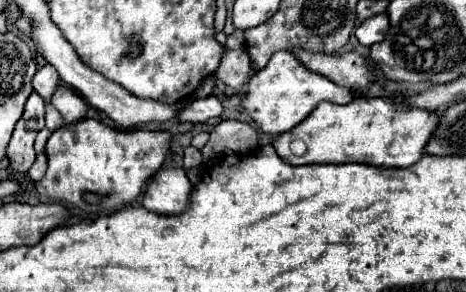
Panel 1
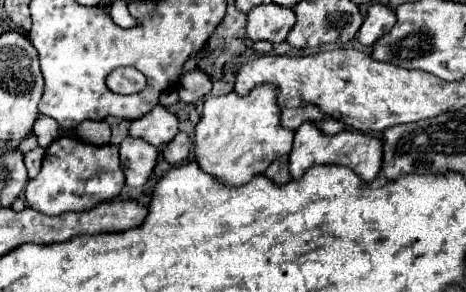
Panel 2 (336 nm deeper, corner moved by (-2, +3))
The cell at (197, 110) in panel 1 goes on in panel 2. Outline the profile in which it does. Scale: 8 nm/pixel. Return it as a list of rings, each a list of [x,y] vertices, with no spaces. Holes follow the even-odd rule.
[[[156,104],[148,114],[132,122],[128,134],[144,138],[152,146],[164,148],[178,134],[178,128],[180,128],[180,118],[170,110],[166,110],[162,104]]]

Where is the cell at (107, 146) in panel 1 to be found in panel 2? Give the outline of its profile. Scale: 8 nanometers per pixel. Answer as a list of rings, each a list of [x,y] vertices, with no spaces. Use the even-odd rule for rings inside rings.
[[[62,136],[48,146],[42,170],[36,178],[28,182],[24,196],[30,208],[48,216],[56,216],[70,210],[86,210],[100,202],[112,200],[120,194],[124,184],[126,174],[120,166],[118,146],[96,146],[76,136]]]

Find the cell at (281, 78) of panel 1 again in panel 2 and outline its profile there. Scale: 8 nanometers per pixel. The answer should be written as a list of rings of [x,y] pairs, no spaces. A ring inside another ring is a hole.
[[[254,86],[246,96],[240,96],[236,90],[232,90],[224,96],[210,96],[204,102],[202,118],[196,124],[196,136],[194,136],[194,142],[196,142],[194,152],[196,152],[196,160],[198,160],[200,168],[208,170],[216,178],[224,178],[222,182],[240,186],[240,184],[248,182],[254,174],[264,172],[272,160],[286,156],[292,150],[294,132],[286,130],[286,126],[282,126],[282,122],[280,122],[278,94],[280,94],[280,90],[276,86]]]

